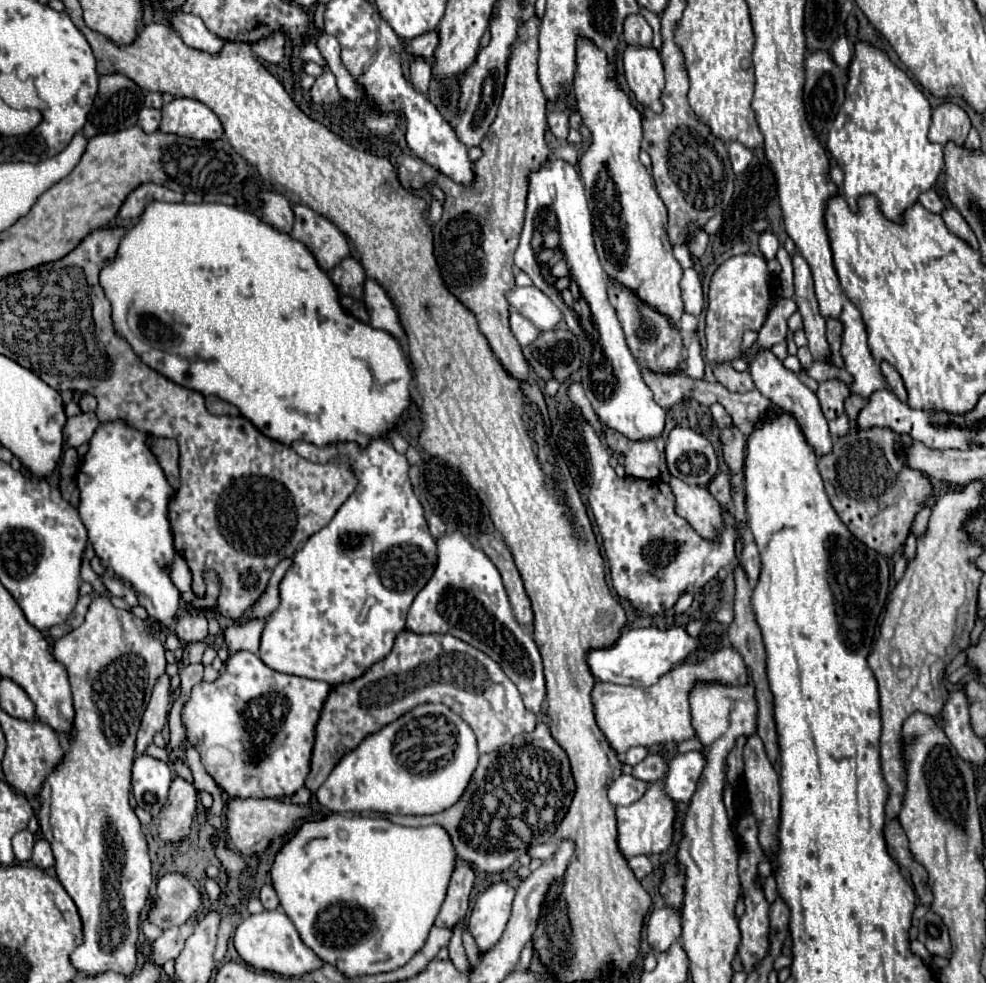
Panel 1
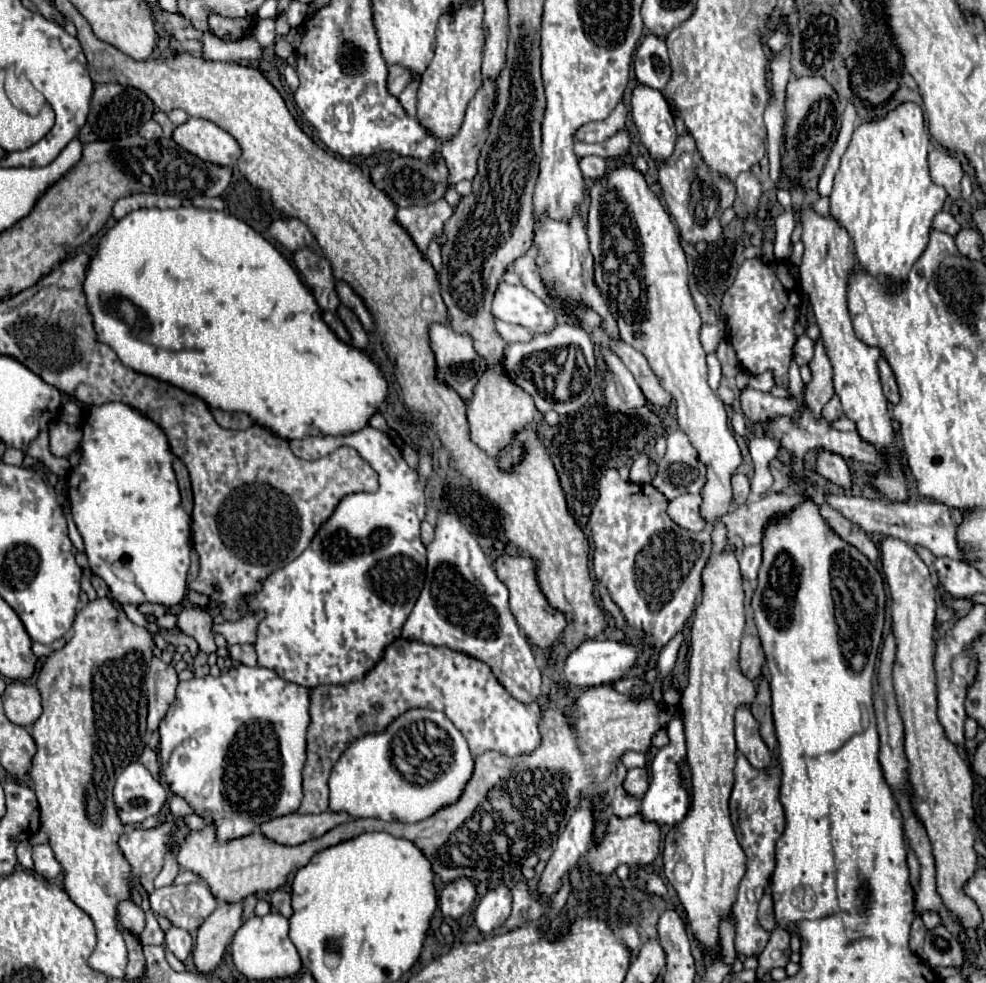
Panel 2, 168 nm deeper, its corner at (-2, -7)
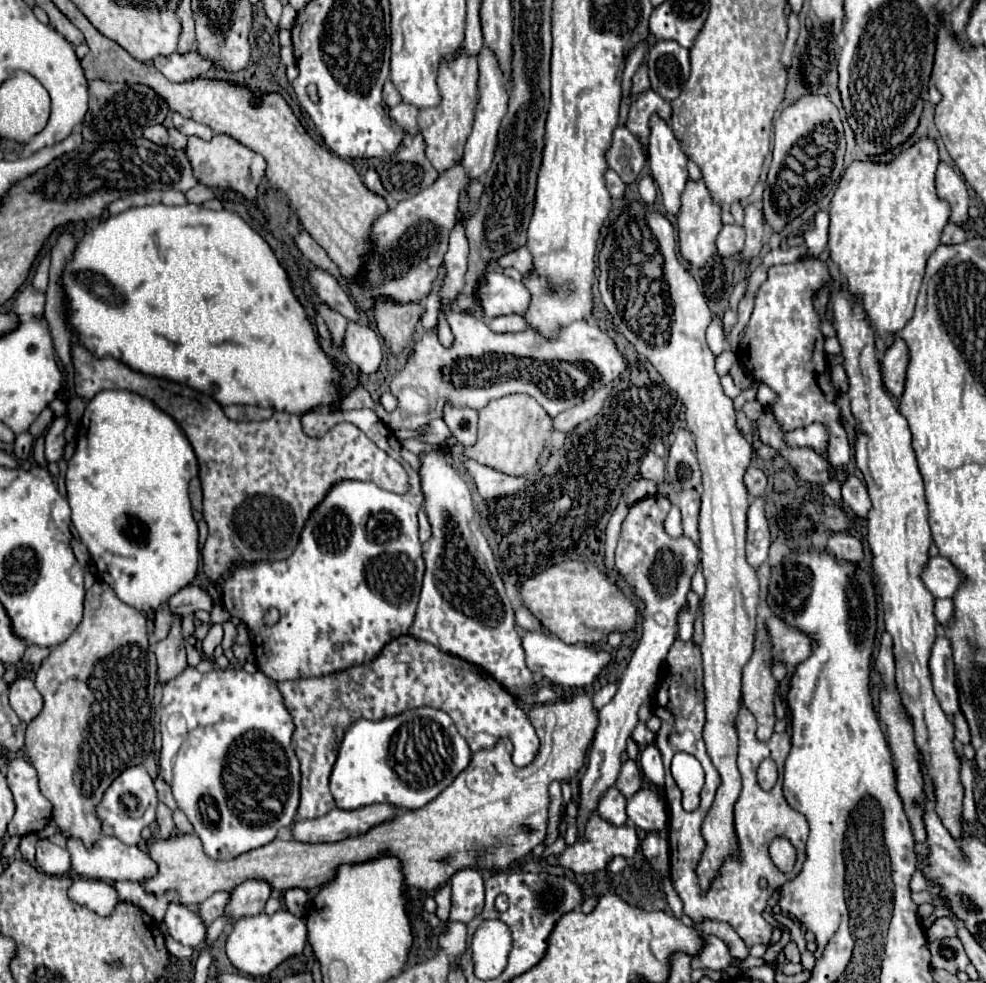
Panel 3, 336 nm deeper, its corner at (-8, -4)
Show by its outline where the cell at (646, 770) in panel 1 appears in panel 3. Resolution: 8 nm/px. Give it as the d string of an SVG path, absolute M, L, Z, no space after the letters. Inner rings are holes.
M631 759L627 763L623 763L621 773L619 773L619 779L617 779L617 787L619 787L619 791L627 799L641 789L641 781L643 781L643 777L641 777L639 765L635 761L631 761Z

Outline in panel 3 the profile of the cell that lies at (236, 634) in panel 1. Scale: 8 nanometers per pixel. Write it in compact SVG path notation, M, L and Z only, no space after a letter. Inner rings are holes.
M213 625L213 627L209 629L207 637L203 639L203 655L205 655L205 657L213 657L213 651L215 651L215 647L221 643L223 635L222 625Z

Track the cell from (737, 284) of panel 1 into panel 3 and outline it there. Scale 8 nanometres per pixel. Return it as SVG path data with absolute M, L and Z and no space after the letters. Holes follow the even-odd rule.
M803 257L795 263L769 267L767 279L761 283L755 295L755 309L739 345L739 359L745 369L751 371L753 379L777 391L779 399L771 411L783 425L783 431L793 431L813 421L823 421L831 435L827 461L831 461L835 467L845 467L851 461L851 449L847 433L839 423L839 409L835 405L837 391L829 379L829 369L825 367L825 337L819 331L819 315L813 309L813 295L825 285L827 277L827 269L815 257Z

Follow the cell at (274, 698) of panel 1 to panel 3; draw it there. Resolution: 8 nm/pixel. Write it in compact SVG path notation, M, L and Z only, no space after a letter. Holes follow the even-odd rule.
M187 667L179 677L161 687L161 733L163 747L159 755L159 773L173 789L179 809L189 817L203 849L213 859L233 859L255 847L267 845L281 827L289 827L299 807L299 759L293 747L295 723L283 707L277 681L263 675L261 669L247 673L243 669L213 669L199 673Z

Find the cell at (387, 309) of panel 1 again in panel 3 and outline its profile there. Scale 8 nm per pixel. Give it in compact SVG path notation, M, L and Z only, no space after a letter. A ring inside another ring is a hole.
M313 269L309 273L309 279L311 279L311 285L315 287L315 293L319 295L319 299L325 301L331 309L339 311L349 321L361 319L361 315L359 315L355 303L351 301L347 289L343 285L339 285L333 275L329 275L327 271L321 271L321 269Z

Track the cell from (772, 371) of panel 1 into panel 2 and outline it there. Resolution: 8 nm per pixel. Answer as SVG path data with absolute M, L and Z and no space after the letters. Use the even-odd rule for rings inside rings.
M819 452L817 454L817 472L821 476L825 476L827 480L831 480L833 484L841 486L843 490L851 490L851 486L853 486L849 466L839 454Z

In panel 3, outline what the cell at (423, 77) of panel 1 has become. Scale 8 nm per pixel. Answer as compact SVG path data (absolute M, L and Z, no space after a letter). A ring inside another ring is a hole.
M399 103L391 109L391 117L397 121L397 125L401 125L409 135L417 133L417 115L419 111L415 111L415 107L411 107L411 103Z

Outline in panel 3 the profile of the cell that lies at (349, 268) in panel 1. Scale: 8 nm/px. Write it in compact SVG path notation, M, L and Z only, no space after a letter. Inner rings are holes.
M349 321L345 335L345 351L349 359L363 371L373 373L381 363L381 343L371 327Z

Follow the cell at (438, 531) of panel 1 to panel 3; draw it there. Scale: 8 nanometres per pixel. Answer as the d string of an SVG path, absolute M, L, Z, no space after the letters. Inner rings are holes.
M421 509L419 511L419 539L425 543L431 537L431 523L427 519L427 513Z

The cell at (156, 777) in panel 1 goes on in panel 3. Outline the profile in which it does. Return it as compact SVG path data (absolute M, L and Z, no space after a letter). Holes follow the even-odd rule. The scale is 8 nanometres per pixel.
M145 765L129 767L111 783L111 787L103 795L103 801L97 807L97 813L103 821L103 835L115 835L127 845L141 843L141 829L155 821L157 803L159 803L159 797Z

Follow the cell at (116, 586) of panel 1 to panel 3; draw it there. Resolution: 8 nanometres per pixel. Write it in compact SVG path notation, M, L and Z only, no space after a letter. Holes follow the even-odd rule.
M187 585L185 589L181 589L177 595L173 595L167 601L167 607L171 609L171 613L183 615L183 617L189 613L195 613L199 609L211 611L211 605L213 605L213 599L209 597L209 593L195 585Z

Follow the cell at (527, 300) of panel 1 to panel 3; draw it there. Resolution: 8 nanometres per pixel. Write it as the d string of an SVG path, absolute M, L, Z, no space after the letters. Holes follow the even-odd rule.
M489 271L485 275L485 285L479 289L479 299L485 311L485 317L499 315L523 315L527 311L527 303L531 303L531 295L527 295L527 287L523 281L513 281L501 271Z

